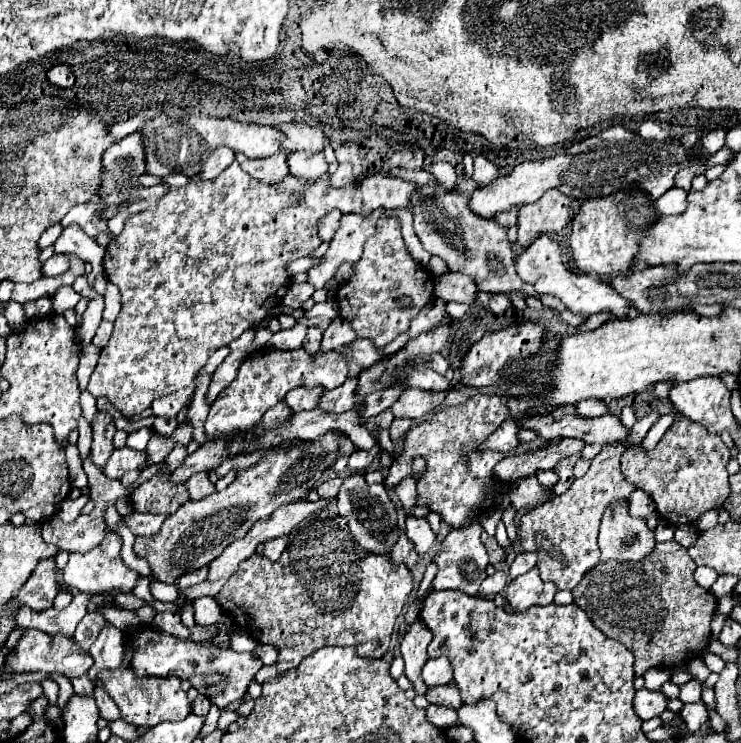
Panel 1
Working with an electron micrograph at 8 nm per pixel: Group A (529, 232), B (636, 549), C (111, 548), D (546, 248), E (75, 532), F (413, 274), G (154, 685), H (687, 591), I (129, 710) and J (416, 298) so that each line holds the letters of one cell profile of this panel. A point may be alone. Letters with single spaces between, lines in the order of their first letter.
A
B
C
D
E
F J
G I
H

